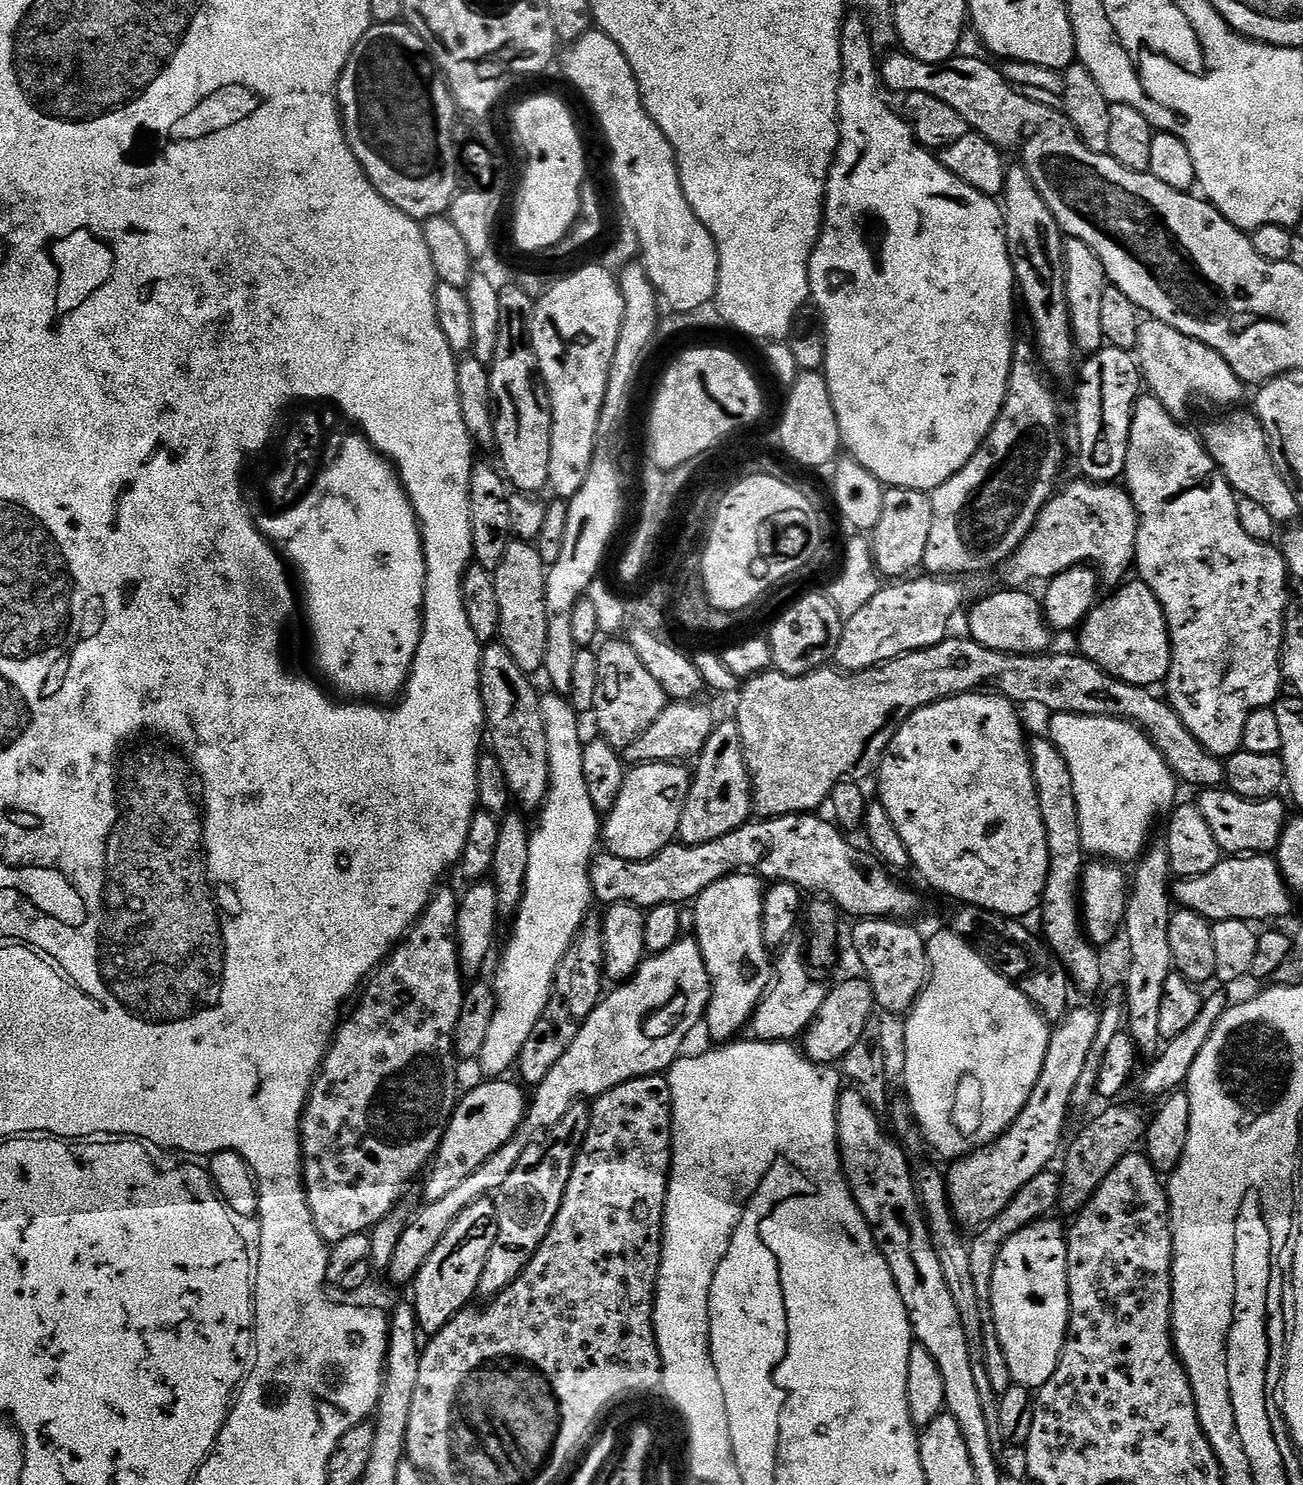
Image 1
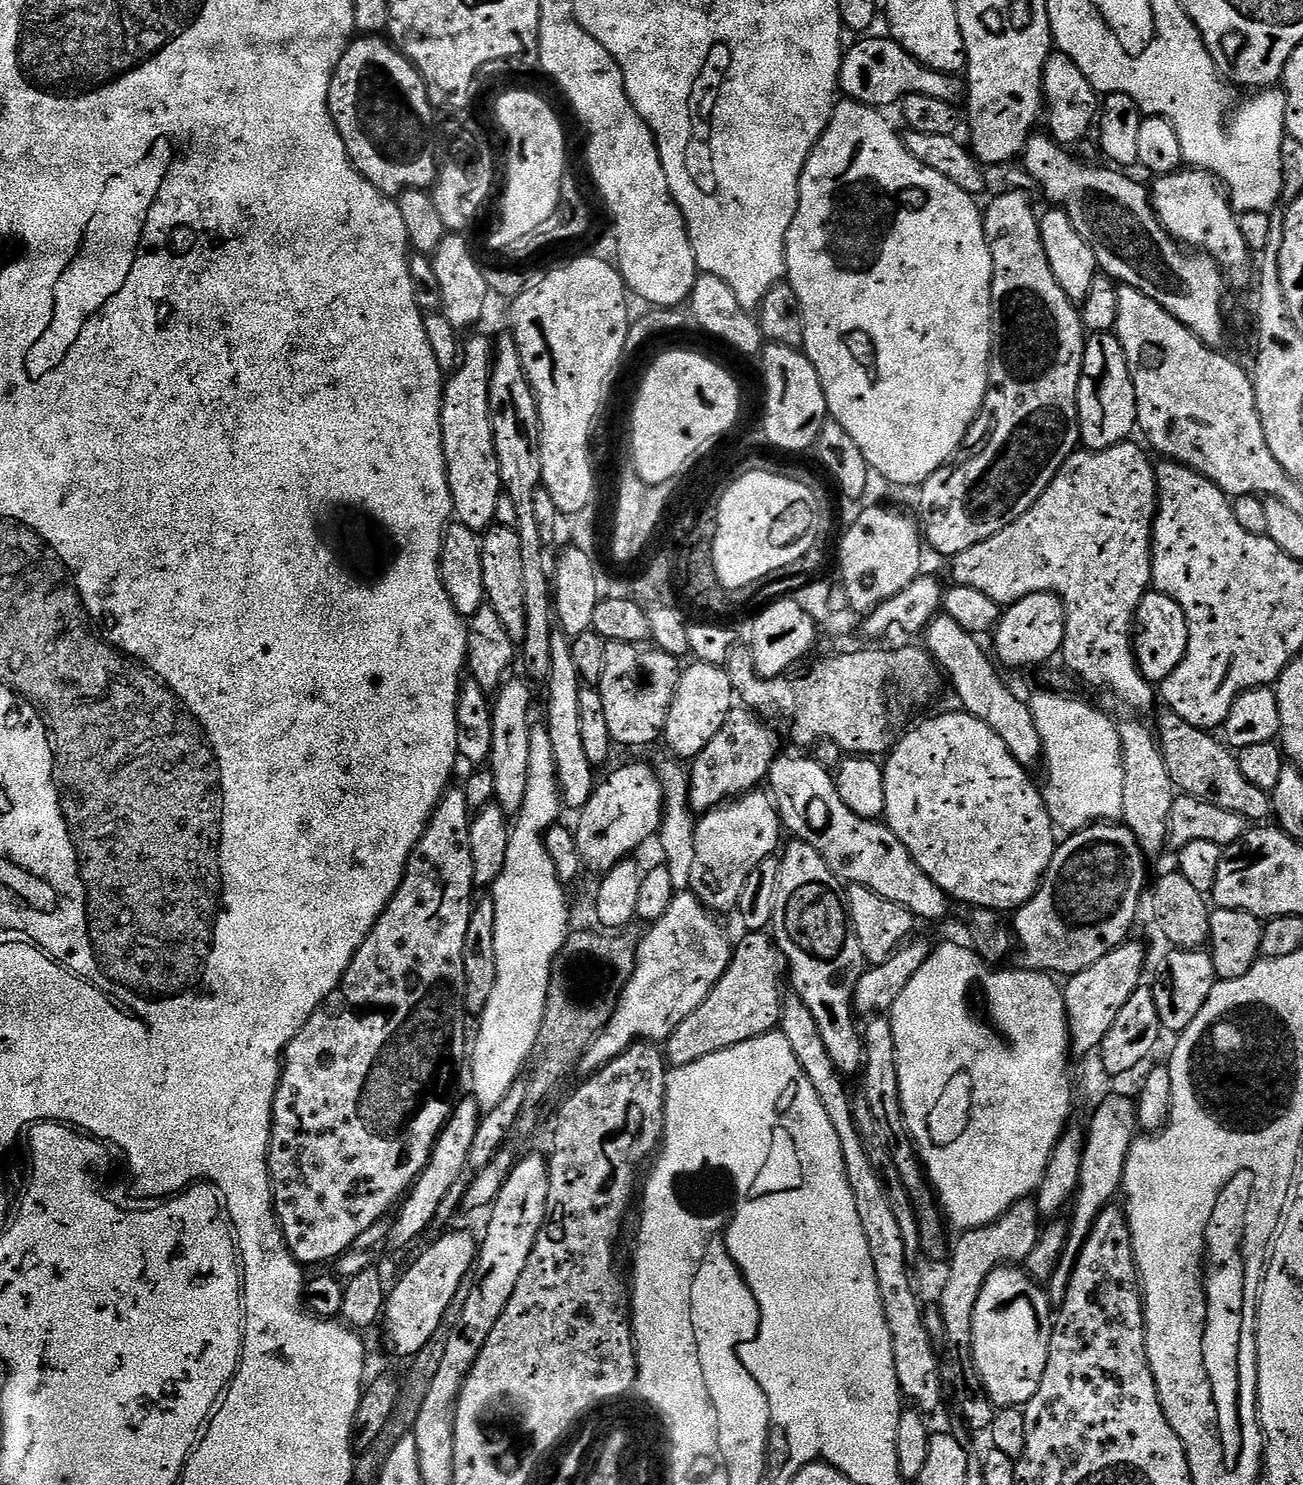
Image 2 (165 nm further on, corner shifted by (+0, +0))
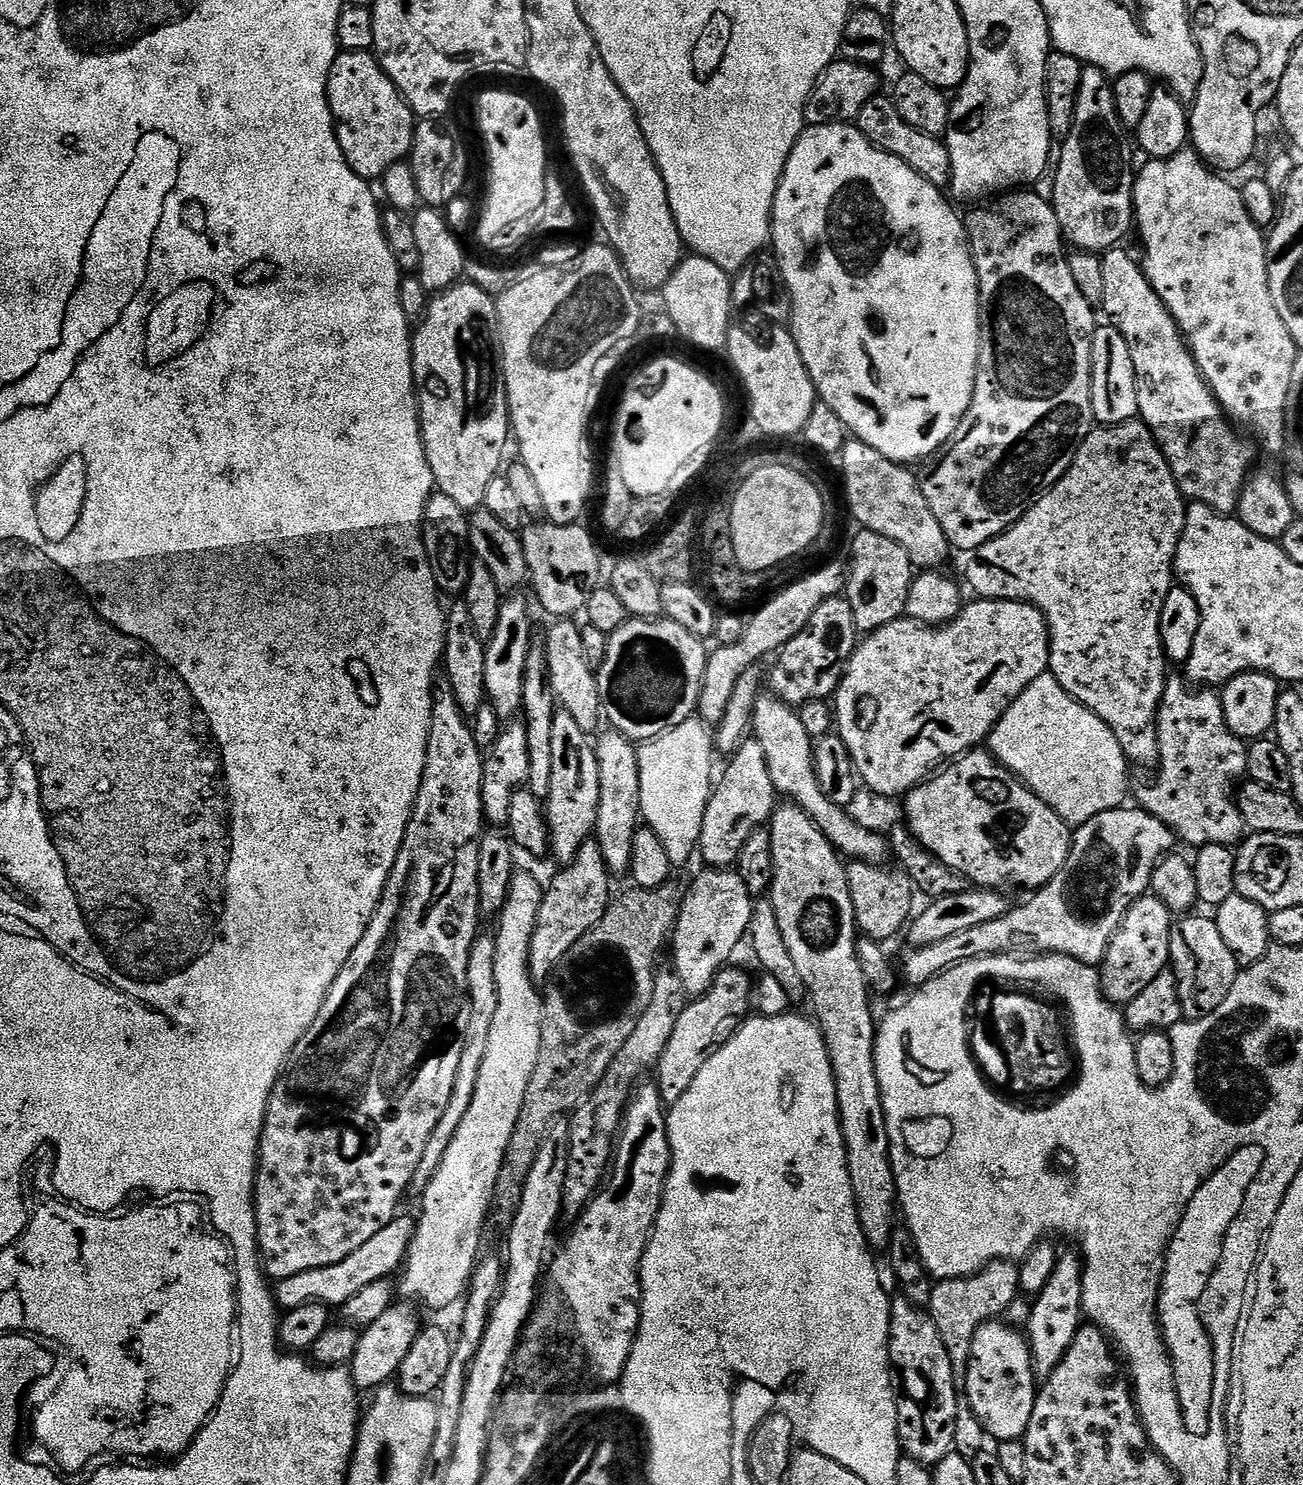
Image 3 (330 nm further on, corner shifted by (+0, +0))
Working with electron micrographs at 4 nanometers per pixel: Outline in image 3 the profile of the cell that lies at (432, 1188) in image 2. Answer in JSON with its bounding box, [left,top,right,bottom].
[274,1215,417,1310]

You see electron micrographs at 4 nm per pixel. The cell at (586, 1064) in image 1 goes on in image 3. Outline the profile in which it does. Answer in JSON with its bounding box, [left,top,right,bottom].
[670,866,754,998]

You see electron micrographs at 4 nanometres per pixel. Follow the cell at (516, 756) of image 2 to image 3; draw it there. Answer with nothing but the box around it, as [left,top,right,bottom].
[486,598,534,722]

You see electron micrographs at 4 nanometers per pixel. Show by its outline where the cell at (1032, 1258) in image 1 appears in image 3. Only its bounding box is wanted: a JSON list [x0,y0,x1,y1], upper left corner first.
[966,1322,1038,1441]

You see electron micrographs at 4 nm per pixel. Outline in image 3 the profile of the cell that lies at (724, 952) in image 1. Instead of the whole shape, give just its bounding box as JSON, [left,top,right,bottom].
[698,737,778,869]

